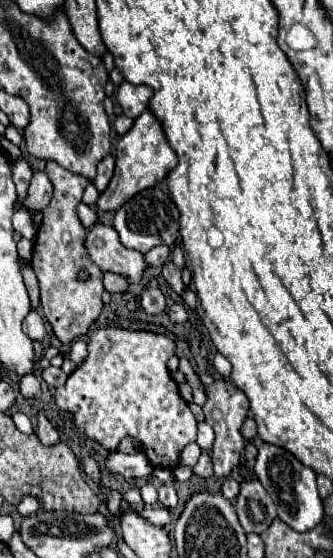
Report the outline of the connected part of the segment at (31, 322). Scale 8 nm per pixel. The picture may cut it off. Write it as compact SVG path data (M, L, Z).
M30 311L24 319L24 333L32 339L32 341L42 341L44 335L46 335L46 329L44 329L44 321L40 317L38 311Z

